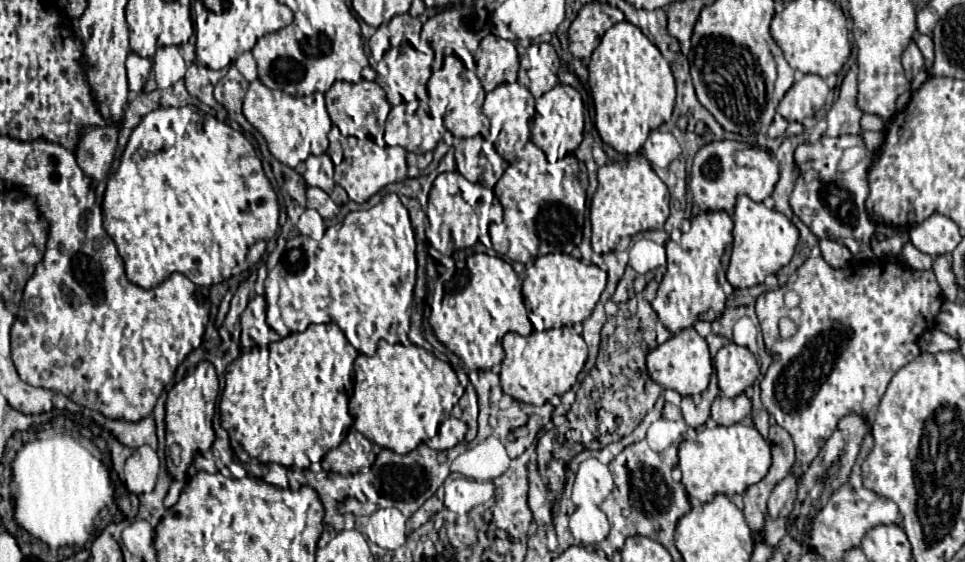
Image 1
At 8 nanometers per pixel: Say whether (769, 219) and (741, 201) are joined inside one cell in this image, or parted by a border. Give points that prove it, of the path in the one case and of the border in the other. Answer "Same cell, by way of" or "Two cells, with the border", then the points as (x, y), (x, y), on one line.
Same cell, by way of (767, 217), (747, 217)

